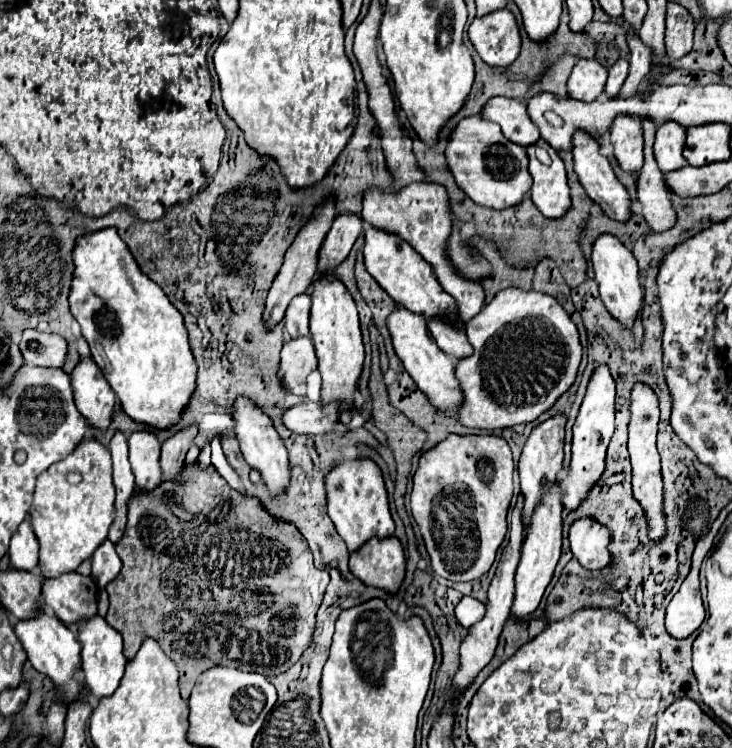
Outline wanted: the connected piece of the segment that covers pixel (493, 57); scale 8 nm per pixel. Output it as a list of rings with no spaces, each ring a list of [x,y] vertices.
[[[508,8],[474,18],[468,28],[468,38],[472,40],[480,58],[498,68],[506,68],[510,62],[514,62],[522,40],[518,22]]]

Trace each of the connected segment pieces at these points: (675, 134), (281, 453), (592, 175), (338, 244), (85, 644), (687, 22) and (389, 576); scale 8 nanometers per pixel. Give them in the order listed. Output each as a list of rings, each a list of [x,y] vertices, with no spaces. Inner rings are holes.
[[[668,120],[658,128],[654,142],[654,156],[662,172],[672,172],[686,164],[682,156],[684,142],[686,142],[686,128],[682,128],[682,124]]]
[[[238,396],[234,400],[234,432],[240,444],[240,450],[246,458],[246,462],[260,470],[262,480],[268,484],[272,494],[280,494],[286,486],[288,486],[288,454],[286,454],[286,446],[282,444],[282,438],[278,436],[278,432],[274,430],[274,424],[270,420],[268,414],[262,412],[262,408],[248,396]]]
[[[574,132],[572,136],[572,154],[574,154],[574,172],[580,178],[580,184],[584,186],[586,194],[600,204],[600,208],[614,220],[628,220],[630,218],[630,196],[626,192],[626,188],[618,182],[618,178],[612,172],[612,166],[608,162],[606,156],[600,154],[600,144],[594,136],[590,136],[588,132]]]
[[[338,214],[318,254],[318,274],[332,272],[350,252],[356,238],[362,234],[364,220],[360,214]]]
[[[100,614],[80,618],[76,622],[76,632],[78,632],[78,642],[82,644],[82,670],[90,692],[98,698],[110,696],[114,688],[118,688],[126,664],[126,658],[122,654],[122,636]]]
[[[668,2],[666,12],[666,54],[670,58],[682,58],[692,50],[692,32],[694,32],[694,18],[692,14],[676,4]]]
[[[394,534],[386,538],[370,538],[366,544],[362,544],[362,548],[358,548],[358,552],[350,554],[350,570],[364,584],[386,588],[394,594],[404,580],[404,548]]]

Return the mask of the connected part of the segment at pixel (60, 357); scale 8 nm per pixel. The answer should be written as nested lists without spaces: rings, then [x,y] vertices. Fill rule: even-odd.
[[[28,328],[22,332],[20,352],[26,364],[62,368],[66,356],[66,340],[52,332],[40,332]]]

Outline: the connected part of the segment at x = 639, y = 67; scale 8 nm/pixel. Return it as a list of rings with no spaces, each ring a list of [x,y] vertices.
[[[628,32],[628,46],[630,46],[630,72],[624,86],[620,88],[618,98],[636,96],[640,82],[650,70],[650,48],[644,46],[642,40],[632,32]]]

